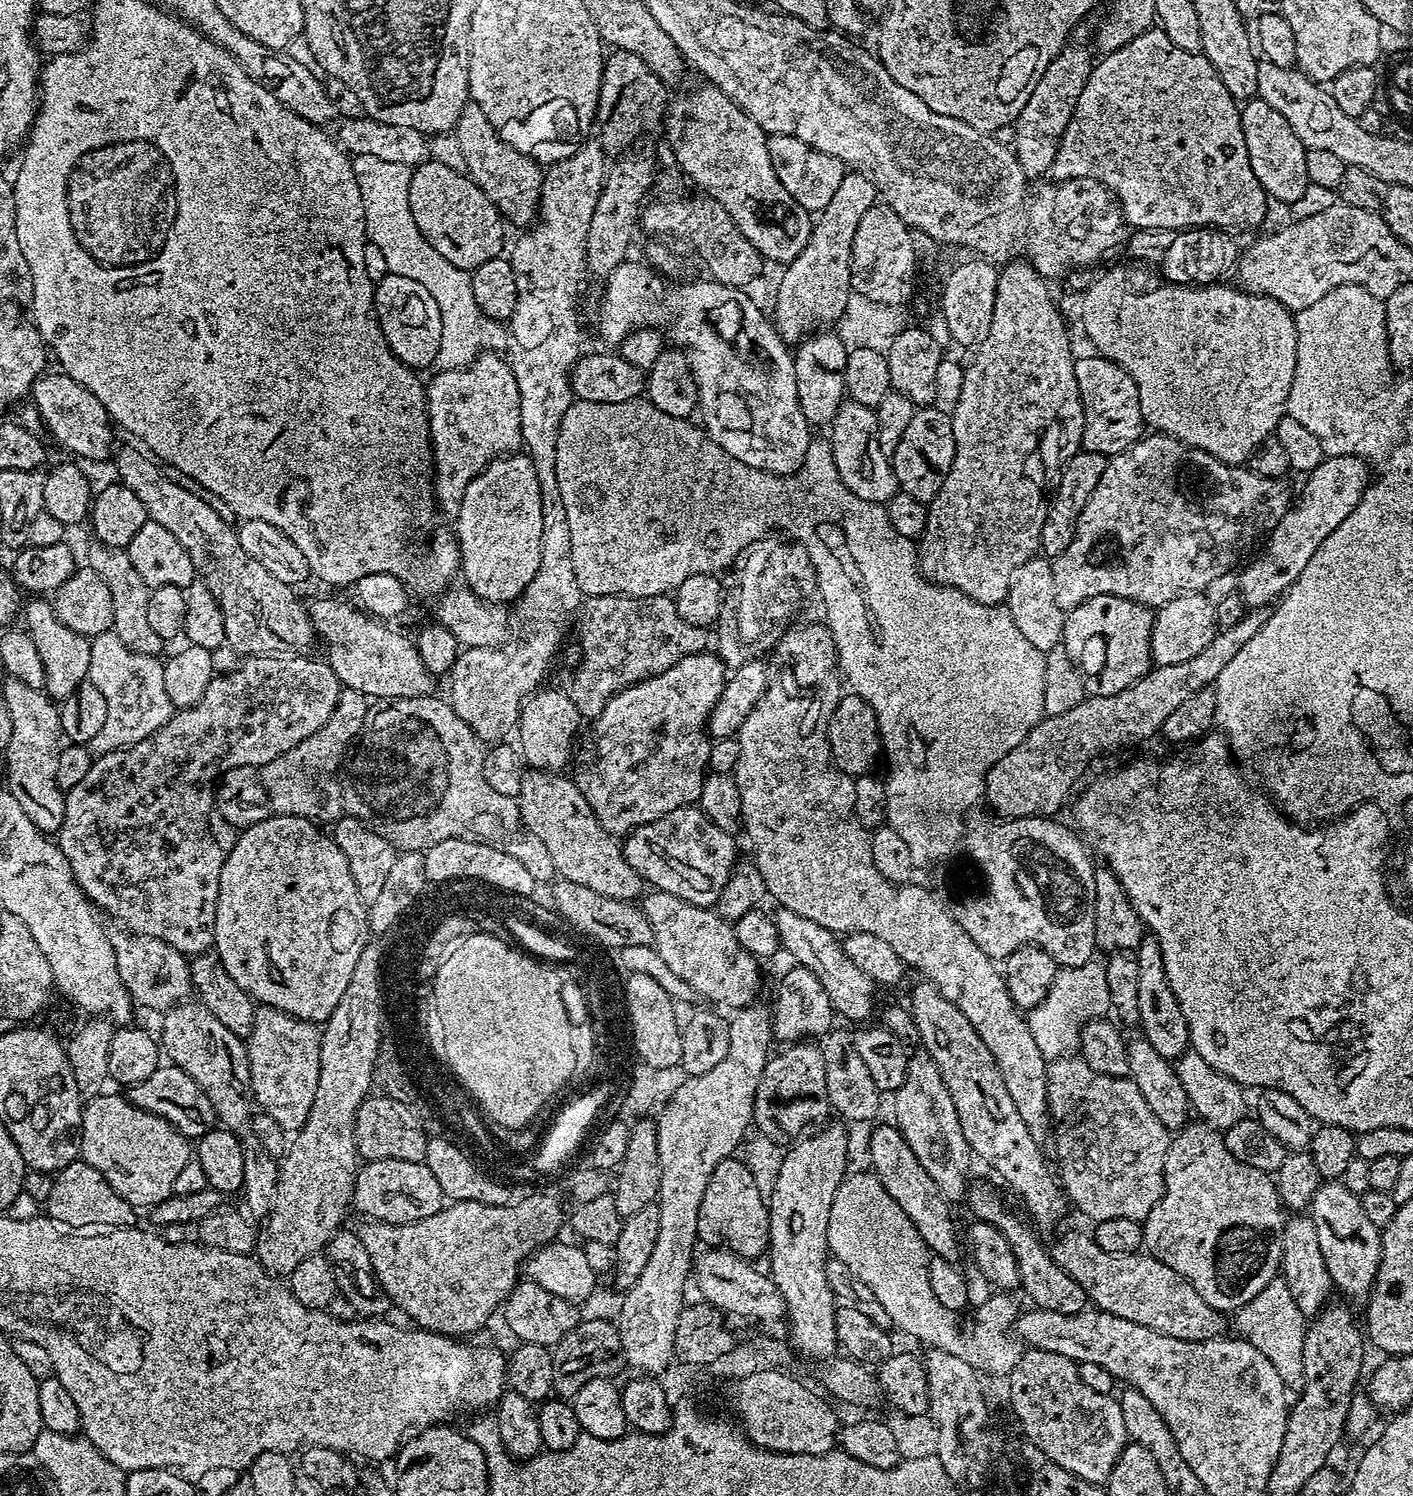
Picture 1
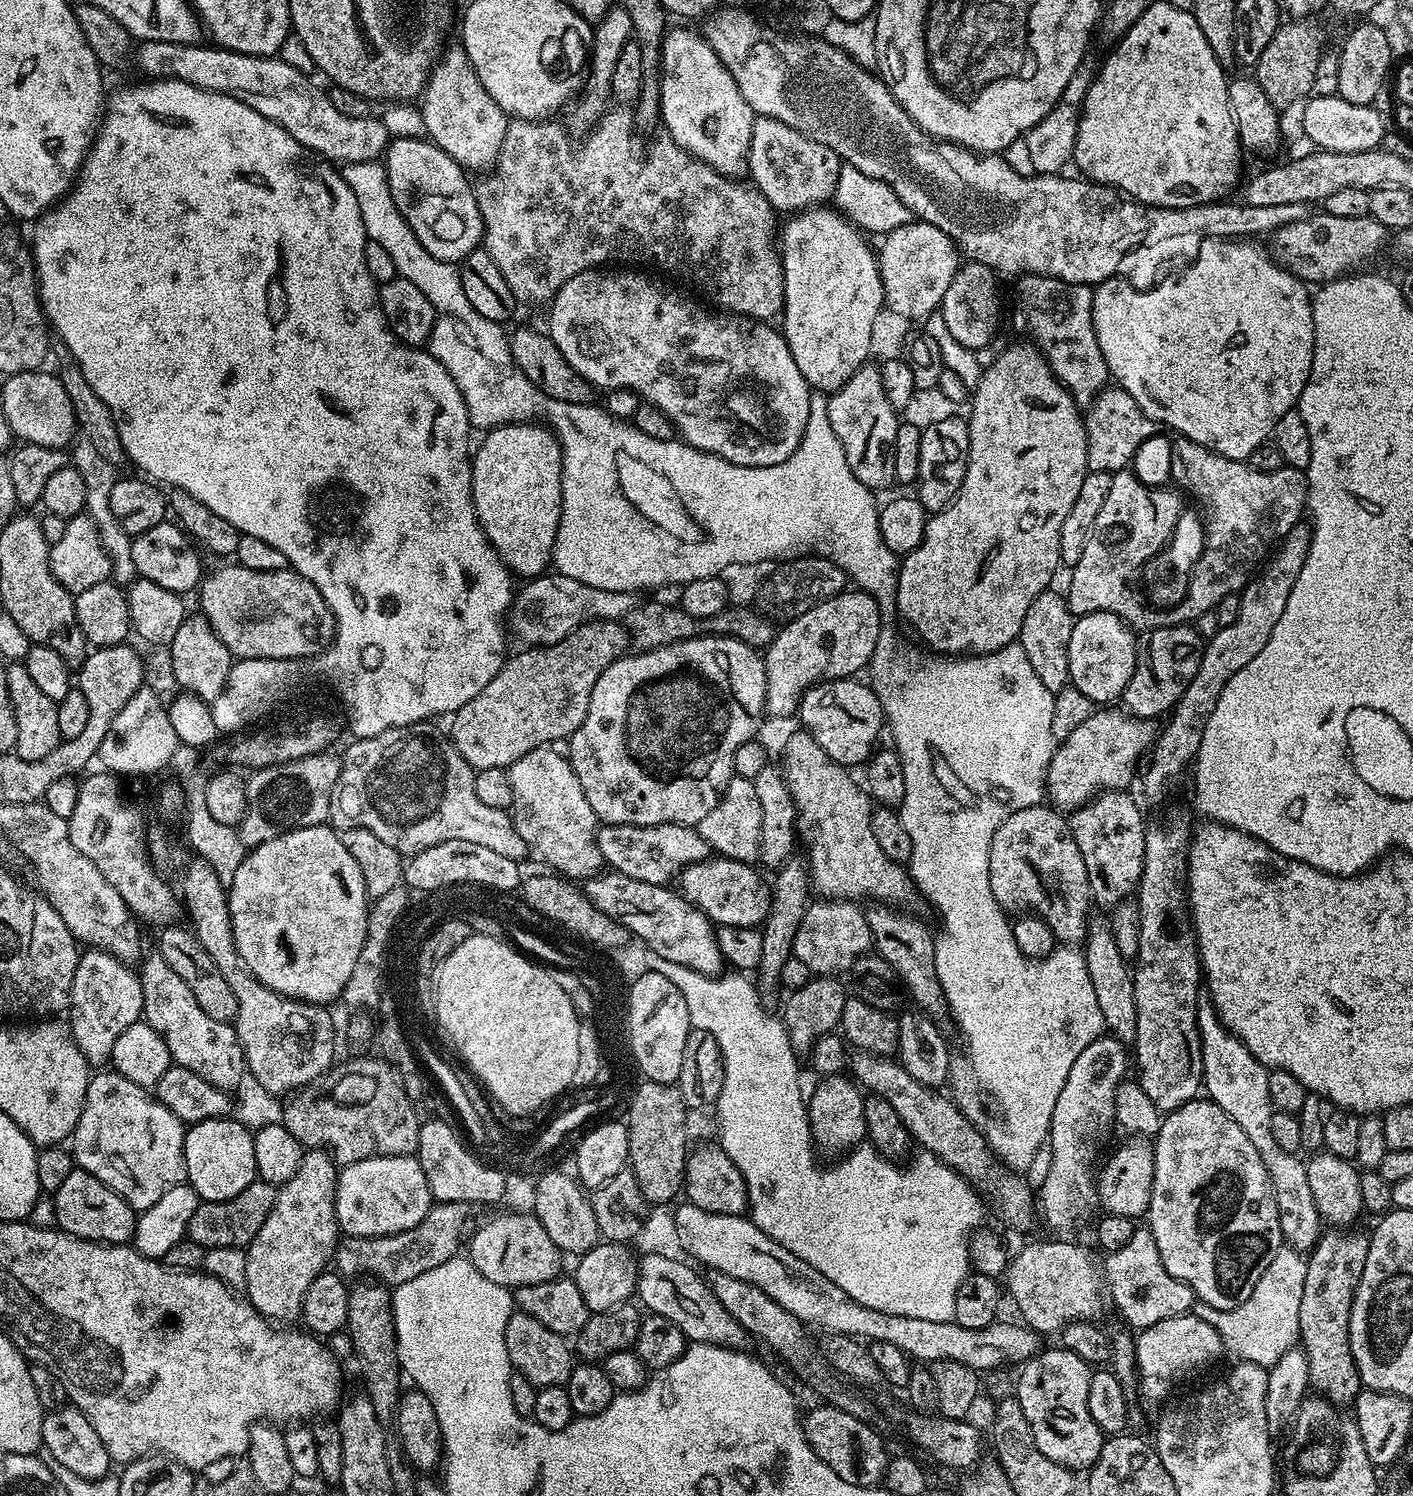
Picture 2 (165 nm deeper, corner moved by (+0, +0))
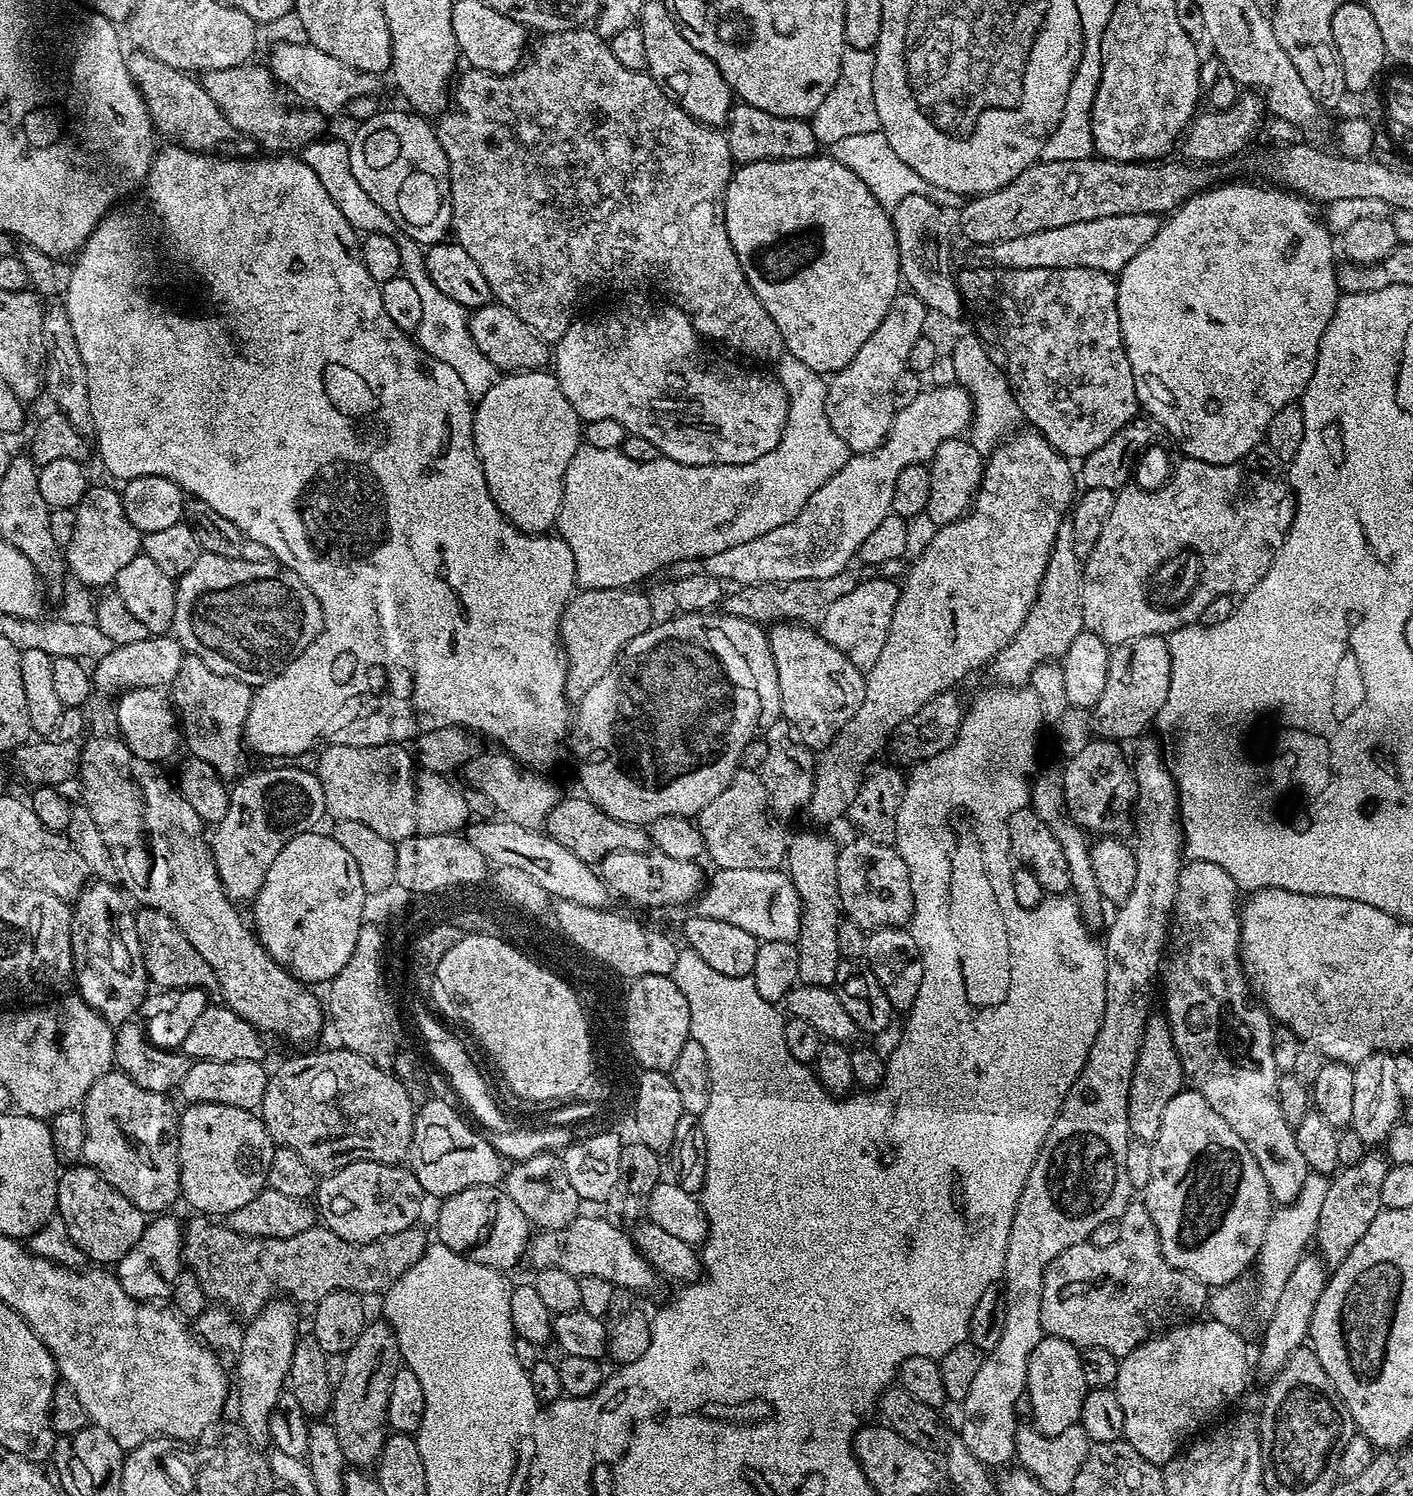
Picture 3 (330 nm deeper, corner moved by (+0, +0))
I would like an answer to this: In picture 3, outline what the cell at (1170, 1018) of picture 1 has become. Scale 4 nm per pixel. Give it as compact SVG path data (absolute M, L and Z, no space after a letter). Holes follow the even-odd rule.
M1163 1014L1149 1015L1144 1033L1140 1039L1140 1049L1136 1052L1134 1074L1130 1078L1128 1095L1128 1130L1135 1139L1151 1142L1158 1138L1158 1126L1162 1126L1162 1114L1170 1098L1185 1087L1184 1067L1174 1046L1174 1034Z

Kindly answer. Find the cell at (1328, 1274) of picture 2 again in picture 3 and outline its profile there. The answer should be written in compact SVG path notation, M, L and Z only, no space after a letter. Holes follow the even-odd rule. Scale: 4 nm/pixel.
M1365 1151L1362 1162L1354 1162L1354 1166L1343 1166L1329 1179L1329 1190L1323 1201L1322 1214L1318 1217L1317 1230L1314 1237L1318 1255L1325 1265L1341 1264L1358 1246L1358 1238L1370 1230L1370 1222L1382 1211L1382 1181L1390 1167L1390 1161L1383 1151Z

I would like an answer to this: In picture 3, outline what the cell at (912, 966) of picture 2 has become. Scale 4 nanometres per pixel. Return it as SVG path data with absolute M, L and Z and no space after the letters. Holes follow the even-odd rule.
M855 838L836 857L838 894L843 915L853 920L859 928L903 928L911 925L914 894L910 874L902 854L892 844Z

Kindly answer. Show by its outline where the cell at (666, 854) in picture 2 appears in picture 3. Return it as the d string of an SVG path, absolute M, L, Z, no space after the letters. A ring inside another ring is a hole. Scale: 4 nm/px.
M575 794L569 798L561 798L550 810L546 821L546 831L570 854L578 854L578 858L589 862L599 862L606 854L614 854L616 850L638 850L647 852L650 848L650 836L639 824L618 822L618 818L610 818L594 802L583 795Z

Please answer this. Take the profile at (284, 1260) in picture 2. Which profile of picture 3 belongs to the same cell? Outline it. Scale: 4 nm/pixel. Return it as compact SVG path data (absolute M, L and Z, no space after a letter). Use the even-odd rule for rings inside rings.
M273 1298L257 1316L251 1317L244 1328L242 1350L235 1357L234 1388L240 1391L240 1424L249 1441L256 1446L269 1443L270 1414L278 1406L278 1398L285 1395L290 1362L298 1339L296 1323L300 1316L297 1305L287 1298Z

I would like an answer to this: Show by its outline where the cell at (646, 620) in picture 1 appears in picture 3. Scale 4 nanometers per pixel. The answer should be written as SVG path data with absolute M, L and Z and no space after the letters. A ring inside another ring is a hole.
M845 570L834 574L830 578L806 578L798 582L774 582L773 584L759 584L758 586L737 587L729 591L722 601L722 612L725 616L746 618L750 622L761 626L795 622L805 626L819 625L822 618L826 618L826 610L854 590L858 577L852 570Z

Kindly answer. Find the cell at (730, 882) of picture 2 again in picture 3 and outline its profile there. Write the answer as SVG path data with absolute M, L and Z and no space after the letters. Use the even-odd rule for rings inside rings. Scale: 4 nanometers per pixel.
M616 850L600 859L598 871L613 897L621 896L642 908L672 908L675 904L691 905L704 891L706 872L698 865L696 860L675 860L655 850Z

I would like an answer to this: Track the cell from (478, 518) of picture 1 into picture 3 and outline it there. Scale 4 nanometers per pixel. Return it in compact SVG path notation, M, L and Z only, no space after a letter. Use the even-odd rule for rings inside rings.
M548 370L538 372L510 372L501 375L494 381L490 390L484 396L479 397L472 414L472 437L476 443L476 452L480 455L480 465L484 471L486 486L490 490L490 498L498 506L500 513L518 530L529 534L544 534L555 525L560 513L562 494L564 493L564 475L574 458L574 454L580 449L582 443L580 427L582 427L581 418L574 410L574 406L570 406L570 398L566 398L566 394L562 394L560 383L557 382L555 375Z

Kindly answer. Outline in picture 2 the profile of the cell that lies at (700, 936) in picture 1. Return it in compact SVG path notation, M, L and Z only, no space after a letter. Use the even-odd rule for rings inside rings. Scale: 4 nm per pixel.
M601 871L583 885L582 891L602 914L610 914L633 937L645 945L647 951L678 962L678 966L698 970L707 976L719 976L725 971L724 956L718 950L716 928L702 910L698 910L677 891L663 884L638 882L621 872Z

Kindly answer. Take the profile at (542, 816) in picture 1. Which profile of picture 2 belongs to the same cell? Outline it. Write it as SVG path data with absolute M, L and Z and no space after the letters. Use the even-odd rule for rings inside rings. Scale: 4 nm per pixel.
M545 746L530 750L530 754L522 754L518 762L506 769L513 791L514 802L510 815L522 842L536 855L541 856L549 864L553 873L569 878L574 882L584 882L597 875L605 867L602 854L598 850L596 829L598 821L594 810L590 810L590 802L586 802L586 794L582 790L582 782L578 782L578 774L574 774L572 761L563 751L555 752L555 747Z

